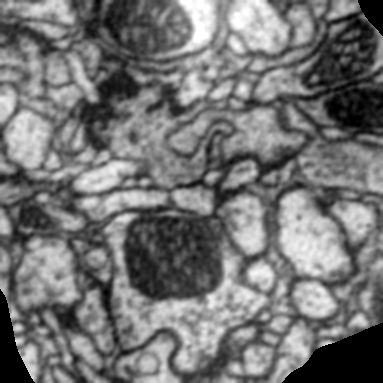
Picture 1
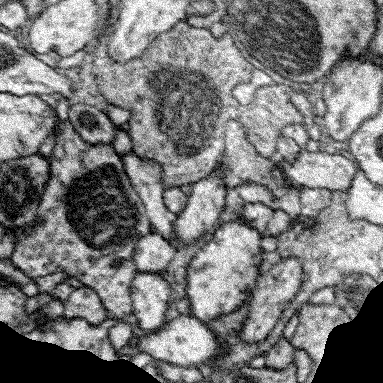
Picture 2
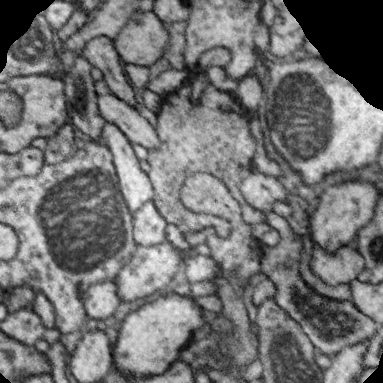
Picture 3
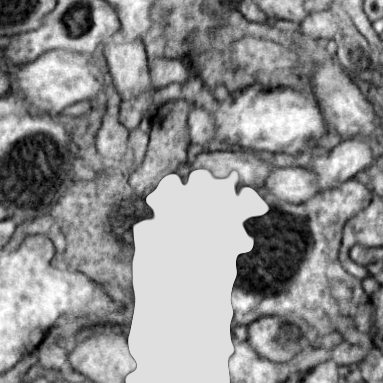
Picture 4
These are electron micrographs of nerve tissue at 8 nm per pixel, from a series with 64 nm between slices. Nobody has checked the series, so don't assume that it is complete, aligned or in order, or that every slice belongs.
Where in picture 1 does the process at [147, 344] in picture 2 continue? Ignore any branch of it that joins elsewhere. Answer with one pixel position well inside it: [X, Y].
[358, 220]

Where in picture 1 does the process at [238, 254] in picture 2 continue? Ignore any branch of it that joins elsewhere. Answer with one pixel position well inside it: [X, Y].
[315, 246]

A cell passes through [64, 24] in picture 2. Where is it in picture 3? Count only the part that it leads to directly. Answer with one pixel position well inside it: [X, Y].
[142, 40]

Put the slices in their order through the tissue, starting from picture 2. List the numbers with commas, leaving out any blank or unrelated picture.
2, 4, 3, 1

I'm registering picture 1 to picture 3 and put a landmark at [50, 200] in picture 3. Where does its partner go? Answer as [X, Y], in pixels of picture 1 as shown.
[143, 284]

